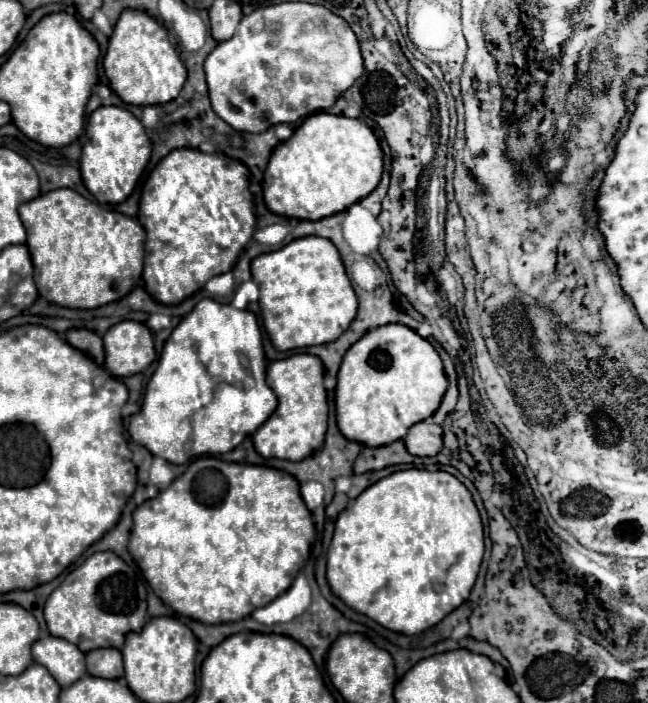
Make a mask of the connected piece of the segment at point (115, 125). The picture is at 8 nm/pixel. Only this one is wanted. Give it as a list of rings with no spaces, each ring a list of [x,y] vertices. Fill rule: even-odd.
[[[100,106],[88,118],[86,136],[88,142],[84,144],[80,156],[80,172],[84,186],[100,204],[124,202],[132,194],[138,178],[142,176],[150,160],[152,144],[146,136],[146,128],[134,114],[124,108]]]

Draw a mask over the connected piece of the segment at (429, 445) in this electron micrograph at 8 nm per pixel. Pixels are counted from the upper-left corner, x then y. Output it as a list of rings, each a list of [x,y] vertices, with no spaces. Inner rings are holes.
[[[418,422],[408,430],[408,436],[404,438],[404,444],[410,454],[414,456],[436,456],[444,442],[442,432],[430,422]]]

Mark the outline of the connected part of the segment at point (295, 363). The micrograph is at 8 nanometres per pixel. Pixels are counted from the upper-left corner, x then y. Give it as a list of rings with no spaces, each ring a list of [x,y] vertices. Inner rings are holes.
[[[294,354],[284,360],[276,360],[268,366],[266,382],[278,396],[276,412],[256,430],[254,448],[264,458],[280,460],[304,460],[312,452],[322,448],[328,420],[328,402],[324,390],[324,368],[318,358],[310,354]]]

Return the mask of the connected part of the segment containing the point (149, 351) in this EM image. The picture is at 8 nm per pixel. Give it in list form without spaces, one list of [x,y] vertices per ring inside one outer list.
[[[124,320],[104,334],[106,370],[112,376],[134,376],[156,358],[152,334],[142,322]]]

